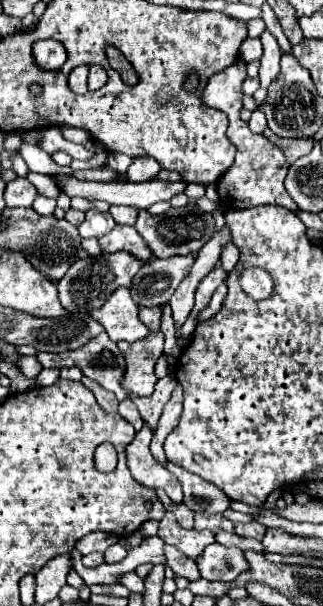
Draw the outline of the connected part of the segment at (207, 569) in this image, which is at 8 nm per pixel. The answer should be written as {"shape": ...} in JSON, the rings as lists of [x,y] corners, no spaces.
{"shape":[[[217,542],[205,548],[205,556],[197,560],[197,566],[205,580],[219,580],[219,582],[231,582],[241,572],[249,570],[243,550],[227,548]]]}

